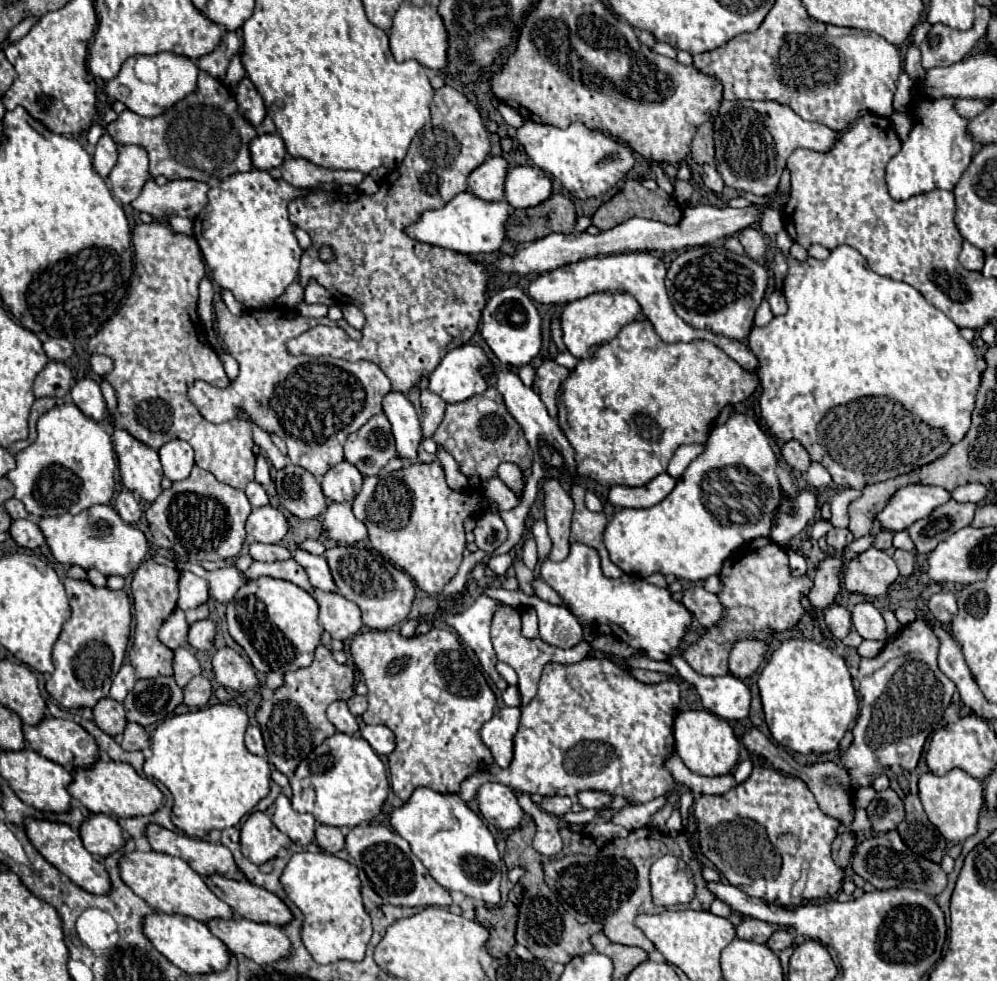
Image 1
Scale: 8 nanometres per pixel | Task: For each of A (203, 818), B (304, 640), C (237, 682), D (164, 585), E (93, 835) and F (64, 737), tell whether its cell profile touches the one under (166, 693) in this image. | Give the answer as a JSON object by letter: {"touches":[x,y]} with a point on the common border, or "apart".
{"A":{"touches":[165,719]},"B":"apart","C":"apart","D":{"touches":[154,677]},"E":"apart","F":"apart"}

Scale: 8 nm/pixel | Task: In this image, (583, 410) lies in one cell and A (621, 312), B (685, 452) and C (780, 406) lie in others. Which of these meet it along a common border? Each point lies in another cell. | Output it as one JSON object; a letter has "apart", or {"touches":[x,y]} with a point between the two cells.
{"A":{"touches":[612,338]},"B":{"touches":[678,447]},"C":{"touches":[757,378]}}

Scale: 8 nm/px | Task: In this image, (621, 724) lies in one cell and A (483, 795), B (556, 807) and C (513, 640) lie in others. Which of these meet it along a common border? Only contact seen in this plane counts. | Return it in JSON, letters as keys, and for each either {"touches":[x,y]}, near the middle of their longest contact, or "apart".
{"A":{"touches":[501,783]},"B":{"touches":[559,795]},"C":{"touches":[542,670]}}

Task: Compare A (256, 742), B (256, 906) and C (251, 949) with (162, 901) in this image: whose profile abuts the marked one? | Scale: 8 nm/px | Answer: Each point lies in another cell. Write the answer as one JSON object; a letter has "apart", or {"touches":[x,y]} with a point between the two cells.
{"A":"apart","B":{"touches":[216,896]},"C":{"touches":[218,917]}}

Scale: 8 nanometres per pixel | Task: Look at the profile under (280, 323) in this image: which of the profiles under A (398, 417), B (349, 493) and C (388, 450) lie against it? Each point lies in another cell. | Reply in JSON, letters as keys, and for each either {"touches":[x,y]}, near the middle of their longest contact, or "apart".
{"A":{"touches":[382,400]},"B":{"touches":[331,467]},"C":{"touches":[357,431]}}

